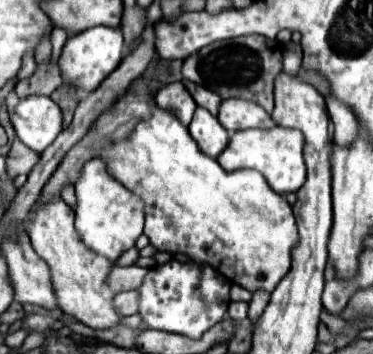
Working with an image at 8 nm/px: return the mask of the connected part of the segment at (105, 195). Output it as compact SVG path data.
M90 160L82 168L82 176L76 182L76 230L80 232L84 244L106 256L110 262L134 246L136 238L142 234L144 226L144 202L138 194L122 186L114 176L108 174L106 160Z

